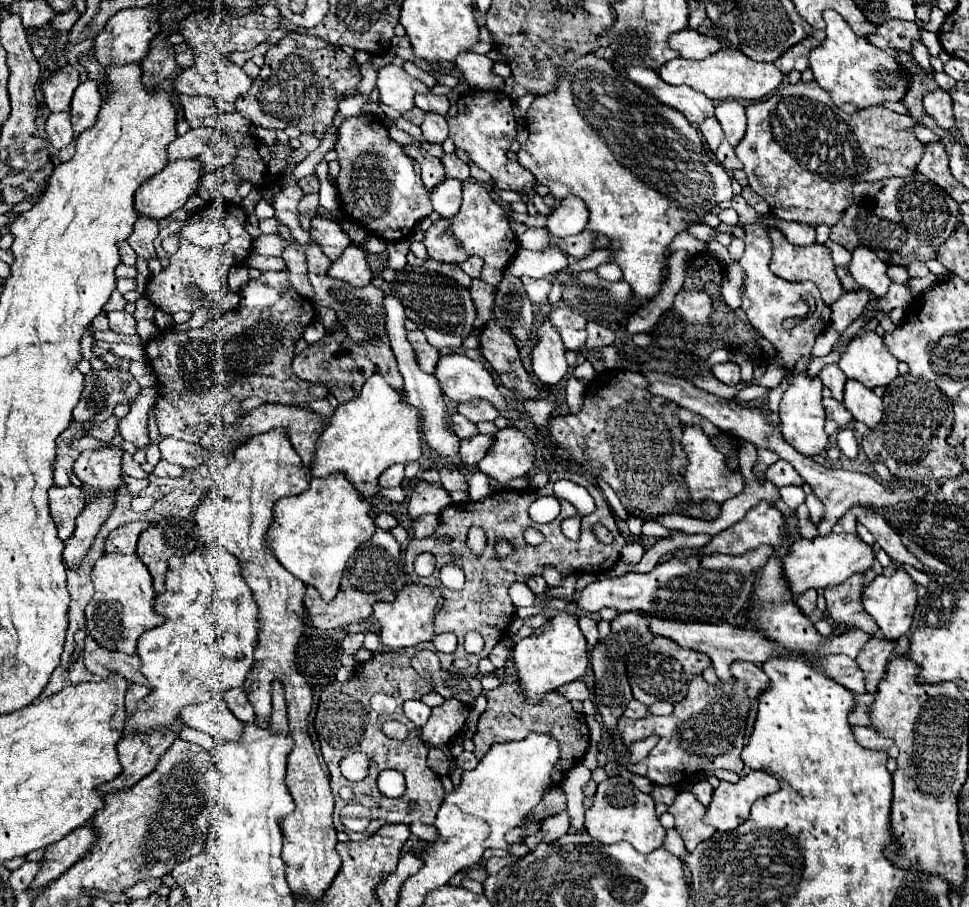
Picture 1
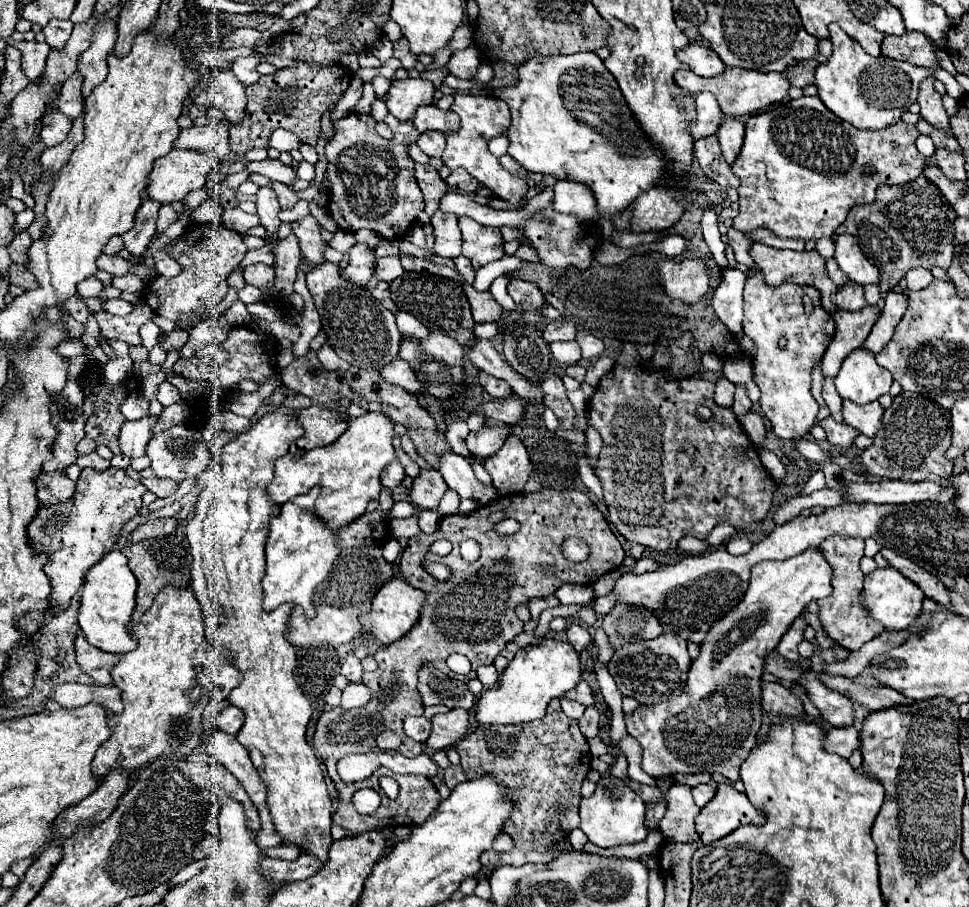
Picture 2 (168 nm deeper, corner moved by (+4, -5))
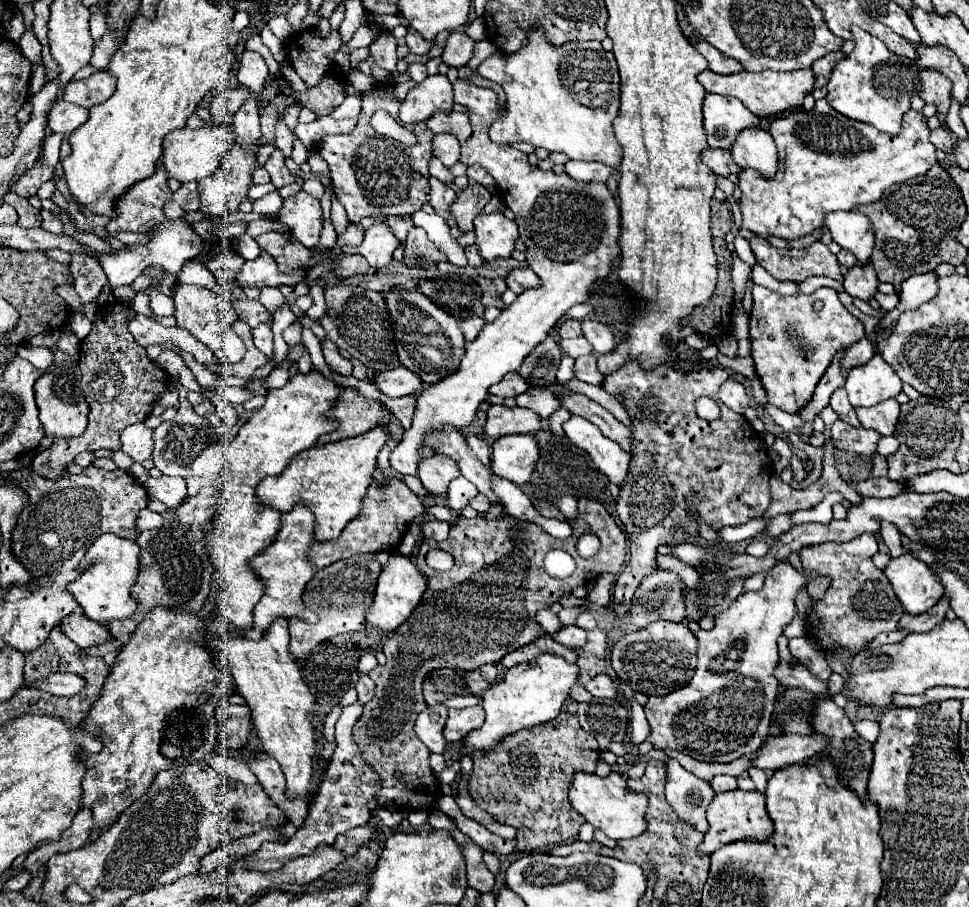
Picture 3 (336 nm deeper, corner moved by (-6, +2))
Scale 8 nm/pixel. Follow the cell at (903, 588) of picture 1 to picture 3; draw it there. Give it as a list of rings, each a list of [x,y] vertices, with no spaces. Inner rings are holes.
[[[902,553],[898,559],[890,559],[884,575],[910,615],[928,611],[944,595],[944,587],[932,567],[922,563],[914,553]]]

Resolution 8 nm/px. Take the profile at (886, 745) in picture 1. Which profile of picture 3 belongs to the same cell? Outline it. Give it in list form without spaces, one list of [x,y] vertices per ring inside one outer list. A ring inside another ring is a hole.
[[[768,733],[768,737],[764,739],[764,745],[760,745],[758,753],[750,759],[750,767],[762,769],[762,771],[776,771],[776,769],[800,763],[802,759],[814,757],[826,747],[828,747],[828,739],[818,733],[812,733],[810,737]]]

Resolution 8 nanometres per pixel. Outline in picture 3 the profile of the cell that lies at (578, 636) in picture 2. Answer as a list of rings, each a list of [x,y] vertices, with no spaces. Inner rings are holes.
[[[570,625],[570,627],[564,627],[562,631],[554,633],[552,639],[560,645],[566,645],[570,649],[580,649],[586,645],[586,631],[576,627],[576,625]]]

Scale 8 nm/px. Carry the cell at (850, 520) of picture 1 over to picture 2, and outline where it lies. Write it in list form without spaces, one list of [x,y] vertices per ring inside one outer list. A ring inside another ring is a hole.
[[[828,536],[820,544],[820,550],[834,570],[834,574],[832,574],[834,592],[824,600],[818,600],[820,622],[836,644],[840,644],[846,650],[858,650],[862,644],[866,644],[868,640],[872,640],[884,632],[882,624],[870,620],[860,606],[860,592],[862,592],[862,584],[866,578],[860,570],[860,558],[864,556],[864,540],[846,538],[846,536]]]

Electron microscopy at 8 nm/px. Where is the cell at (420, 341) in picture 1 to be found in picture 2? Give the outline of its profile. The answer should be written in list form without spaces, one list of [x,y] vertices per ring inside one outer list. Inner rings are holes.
[[[396,356],[388,366],[382,368],[382,378],[390,384],[402,386],[410,394],[414,394],[422,388],[418,378],[414,376],[414,370],[410,368],[410,364],[406,364],[406,360],[402,360],[400,356]]]

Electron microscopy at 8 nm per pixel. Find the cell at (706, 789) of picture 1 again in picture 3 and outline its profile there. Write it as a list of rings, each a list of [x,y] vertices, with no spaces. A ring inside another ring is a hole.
[[[718,775],[718,777],[714,777],[714,779],[710,781],[710,785],[712,785],[712,789],[714,789],[716,793],[724,793],[724,791],[734,791],[734,789],[738,789],[736,777],[728,777],[728,775]]]

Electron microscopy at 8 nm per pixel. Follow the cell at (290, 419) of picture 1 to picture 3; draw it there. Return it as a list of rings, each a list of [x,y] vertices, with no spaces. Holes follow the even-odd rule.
[[[346,387],[344,399],[340,397],[332,409],[332,419],[340,423],[340,427],[328,435],[332,441],[358,437],[372,427],[388,425],[388,409],[376,399],[368,399],[360,395],[354,387]]]

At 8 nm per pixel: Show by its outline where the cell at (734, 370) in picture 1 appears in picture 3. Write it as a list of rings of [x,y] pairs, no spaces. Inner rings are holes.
[[[728,379],[726,383],[722,383],[722,387],[720,387],[720,401],[726,405],[726,407],[730,407],[732,411],[736,411],[736,413],[744,413],[744,409],[748,407],[748,403],[750,403],[750,399],[748,399],[748,393],[746,393],[746,387],[740,383],[740,381],[736,381],[736,379]]]

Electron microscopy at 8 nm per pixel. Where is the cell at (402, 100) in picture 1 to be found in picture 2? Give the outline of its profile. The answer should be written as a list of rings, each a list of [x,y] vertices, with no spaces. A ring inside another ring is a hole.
[[[394,78],[390,82],[386,106],[392,116],[404,122],[404,120],[412,120],[420,104],[432,104],[432,96],[434,96],[434,84],[430,80],[422,80],[422,78],[396,80]]]

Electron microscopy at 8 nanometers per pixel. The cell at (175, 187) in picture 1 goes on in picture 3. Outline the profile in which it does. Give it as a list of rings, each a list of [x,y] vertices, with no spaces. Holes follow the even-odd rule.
[[[204,125],[200,129],[190,127],[176,129],[164,137],[164,167],[168,175],[178,179],[180,183],[198,181],[202,177],[208,177],[218,167],[218,163],[234,143],[236,131],[232,129],[232,125]]]

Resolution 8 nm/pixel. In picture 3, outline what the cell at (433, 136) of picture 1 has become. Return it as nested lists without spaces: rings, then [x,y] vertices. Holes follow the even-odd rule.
[[[448,133],[434,135],[432,147],[434,147],[434,157],[438,157],[446,167],[452,167],[454,163],[460,161],[460,143],[452,135]]]

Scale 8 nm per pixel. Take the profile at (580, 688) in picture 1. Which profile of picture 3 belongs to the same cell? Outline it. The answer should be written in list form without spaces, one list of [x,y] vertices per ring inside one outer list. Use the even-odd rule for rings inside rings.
[[[606,673],[602,675],[596,675],[588,685],[586,689],[594,695],[594,697],[610,697],[610,699],[616,699],[618,697],[618,687],[614,685],[614,679]]]

